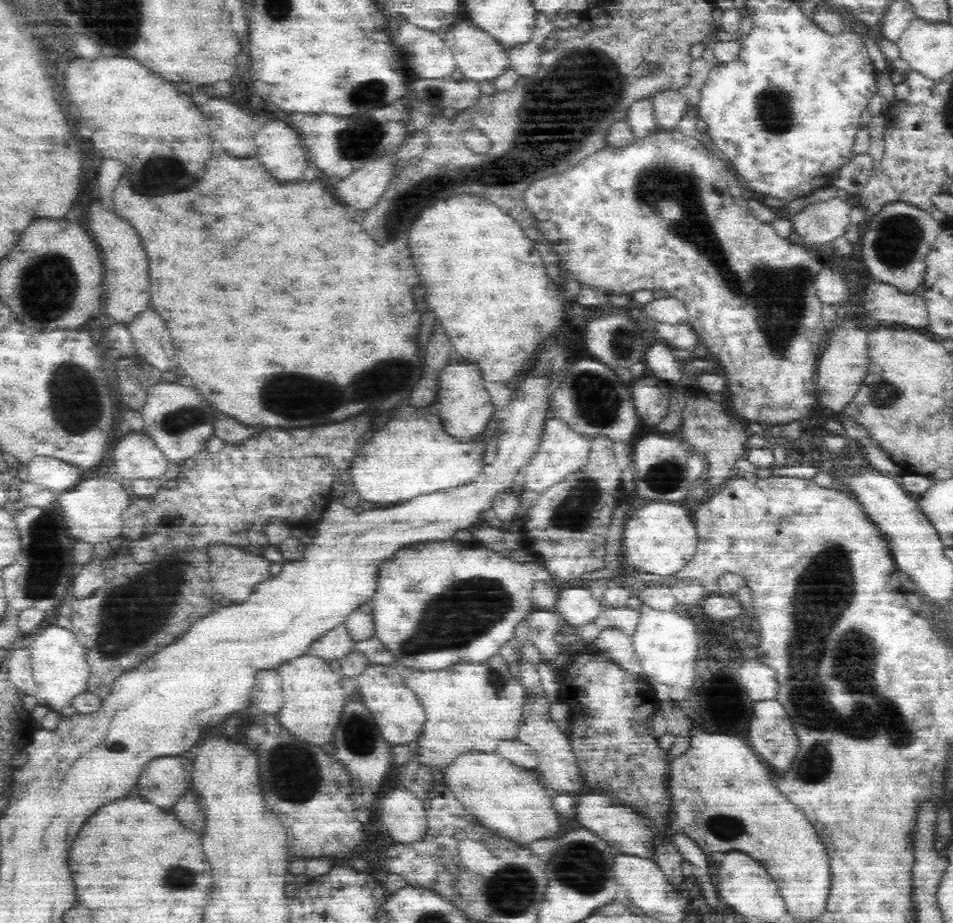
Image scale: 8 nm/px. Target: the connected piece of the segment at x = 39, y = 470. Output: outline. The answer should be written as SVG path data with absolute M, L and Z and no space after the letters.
M34 456L27 467L29 479L52 492L73 489L80 482L78 468L55 456Z

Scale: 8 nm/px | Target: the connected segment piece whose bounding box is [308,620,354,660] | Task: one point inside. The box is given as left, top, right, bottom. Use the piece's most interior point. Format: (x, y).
(337, 641)

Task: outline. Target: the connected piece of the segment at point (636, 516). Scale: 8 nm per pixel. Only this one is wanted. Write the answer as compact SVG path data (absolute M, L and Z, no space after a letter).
M652 500L640 508L627 509L621 538L621 558L642 572L674 575L684 566L697 548L689 505Z

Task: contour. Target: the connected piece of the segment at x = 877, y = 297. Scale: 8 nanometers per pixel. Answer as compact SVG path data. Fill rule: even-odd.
M883 280L867 285L864 307L866 315L876 320L898 322L904 326L914 326L914 329L924 328L929 323L923 296L906 293Z

